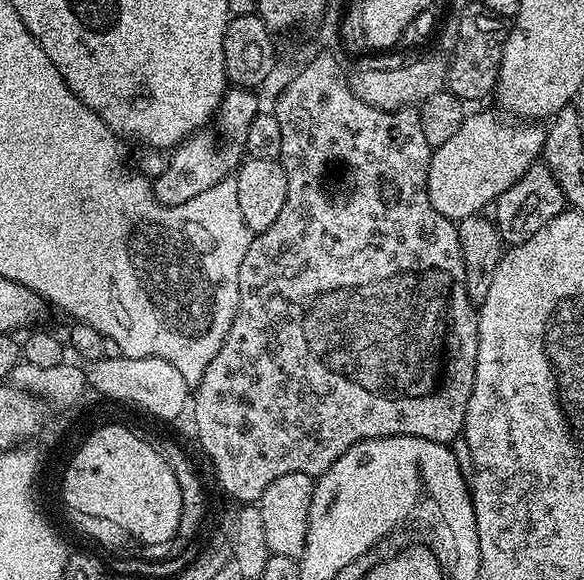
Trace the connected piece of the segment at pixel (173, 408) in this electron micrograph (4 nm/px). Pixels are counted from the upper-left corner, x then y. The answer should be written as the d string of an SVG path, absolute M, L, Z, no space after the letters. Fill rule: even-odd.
M107 354L100 360L91 360L85 365L85 373L102 392L109 396L122 396L122 400L138 400L146 404L146 414L162 420L174 420L188 408L188 392L185 387L166 388L166 380L180 381L180 370L164 358L128 358L121 354ZM159 416L159 417L158 417ZM162 419L162 420L161 420Z

